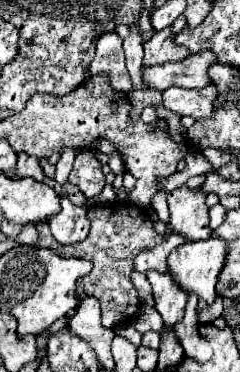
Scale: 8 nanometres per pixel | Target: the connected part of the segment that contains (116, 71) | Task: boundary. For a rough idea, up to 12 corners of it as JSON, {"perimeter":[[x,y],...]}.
{"perimeter":[[114,31],[96,39],[92,75],[108,75],[116,91],[132,81],[122,39]]}

